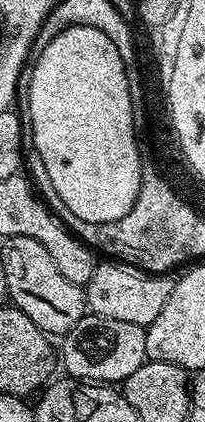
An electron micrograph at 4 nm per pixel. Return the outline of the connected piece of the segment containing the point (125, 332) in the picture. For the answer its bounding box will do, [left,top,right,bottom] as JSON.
[59,313,146,385]

